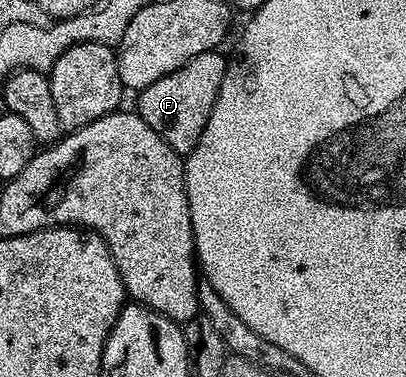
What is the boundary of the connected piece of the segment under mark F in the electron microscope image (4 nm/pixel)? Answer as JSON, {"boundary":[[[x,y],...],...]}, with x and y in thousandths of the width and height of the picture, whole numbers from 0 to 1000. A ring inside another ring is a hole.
{"boundary":[[[515,133],[463,159],[453,180],[433,180],[433,191],[384,212],[384,223],[365,223],[365,233],[355,233],[337,252],[337,302],[436,408],[456,414],[473,403],[473,393],[483,393],[512,329],[512,308],[522,308],[522,276],[532,276],[559,162],[559,146],[547,146],[537,133]]]}

